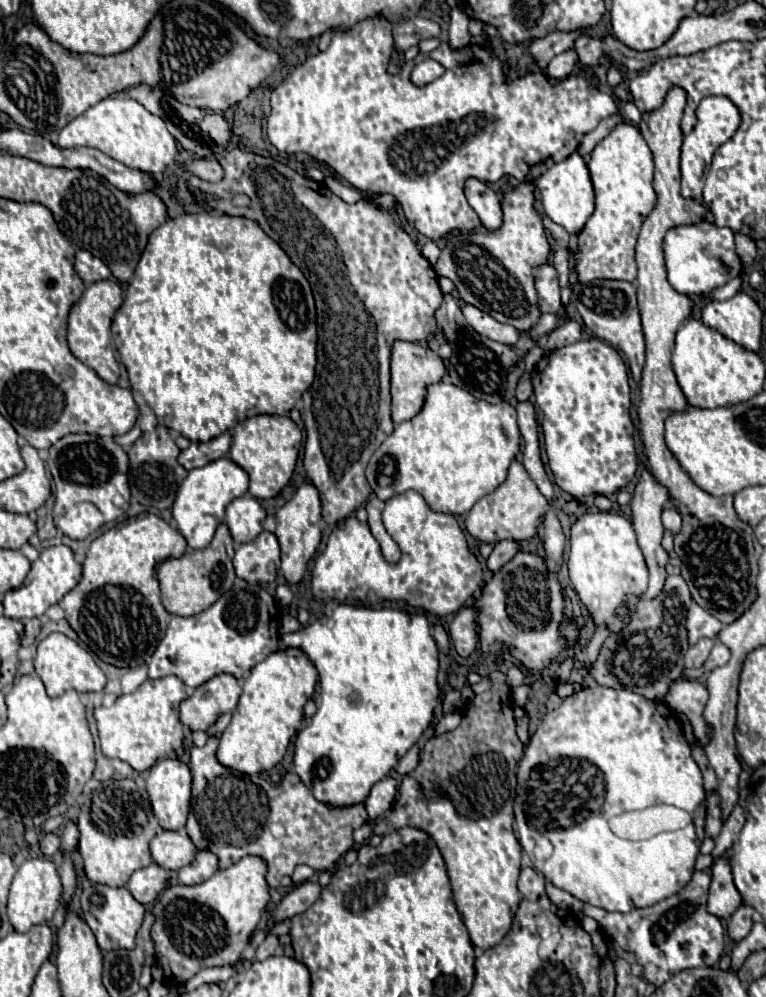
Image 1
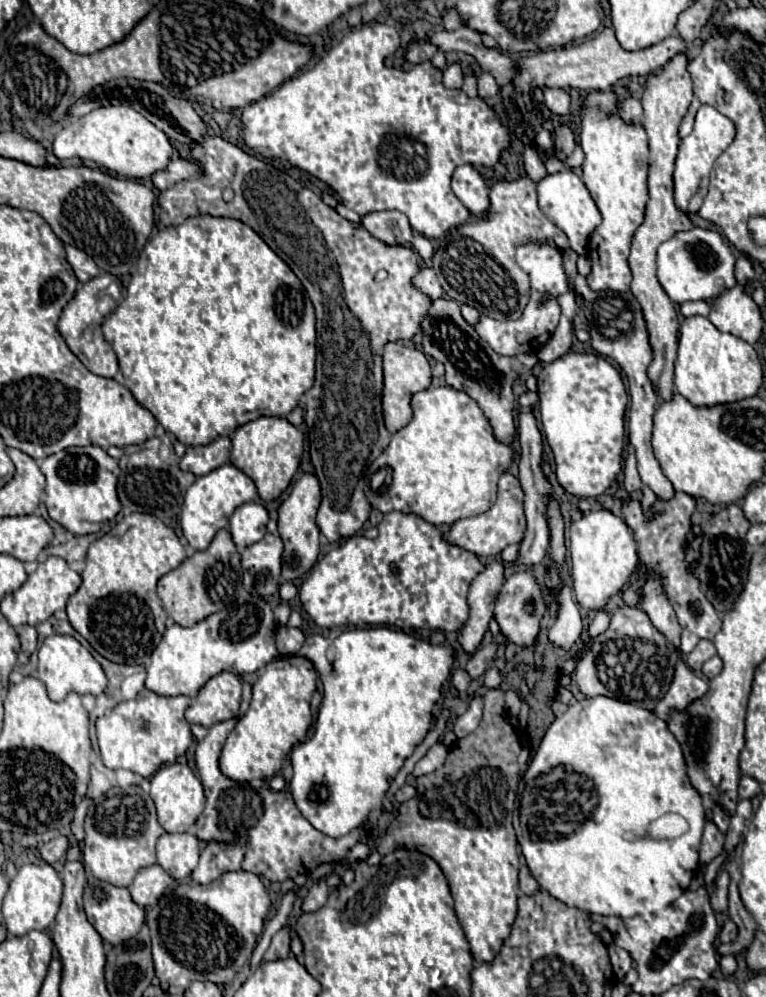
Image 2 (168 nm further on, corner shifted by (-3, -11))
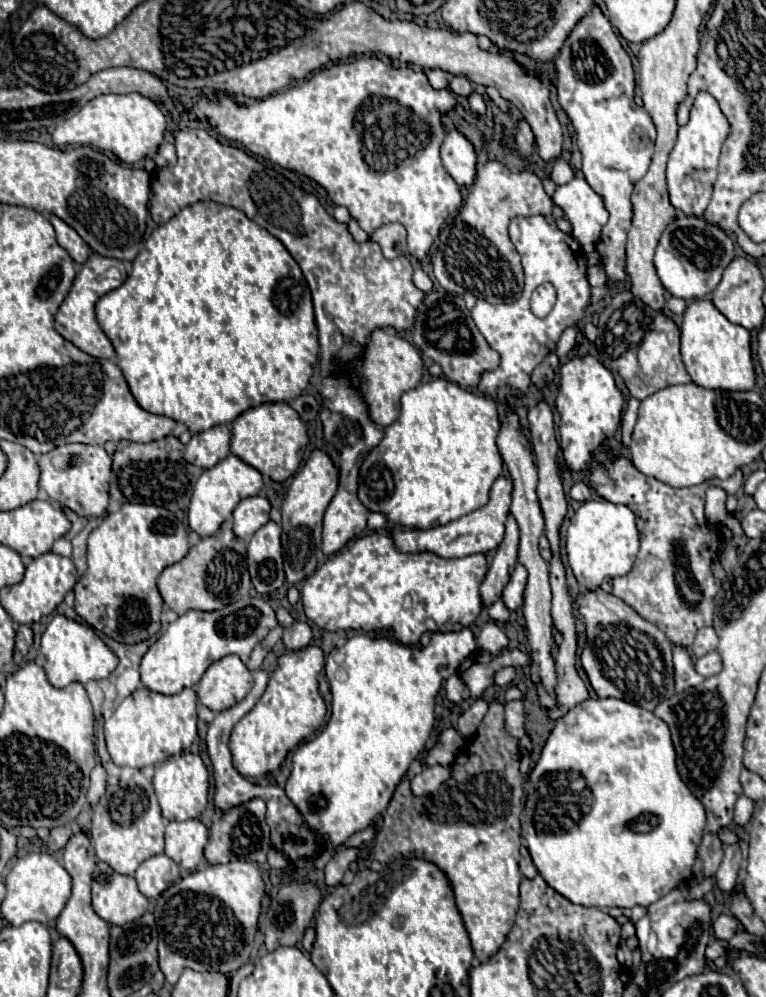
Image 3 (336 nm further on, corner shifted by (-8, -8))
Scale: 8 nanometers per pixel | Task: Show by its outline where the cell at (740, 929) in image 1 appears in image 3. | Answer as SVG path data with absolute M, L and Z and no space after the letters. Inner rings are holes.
M721 914L713 922L713 934L717 940L731 940L731 936L737 932L737 920L731 914Z

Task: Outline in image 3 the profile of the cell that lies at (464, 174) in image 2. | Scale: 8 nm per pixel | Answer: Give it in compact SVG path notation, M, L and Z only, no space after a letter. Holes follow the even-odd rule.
M451 128L445 134L445 140L441 144L441 160L445 170L453 176L457 184L461 186L473 184L477 156L473 144L457 128Z

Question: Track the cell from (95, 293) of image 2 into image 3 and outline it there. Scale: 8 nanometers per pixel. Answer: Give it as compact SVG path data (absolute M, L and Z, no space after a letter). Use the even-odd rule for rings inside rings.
M97 252L89 254L87 262L81 264L81 270L77 272L75 280L73 280L73 286L69 290L69 294L65 296L63 304L59 306L57 314L55 314L55 330L65 338L69 340L71 344L75 344L79 350L87 352L89 356L95 356L95 358L113 358L115 356L115 350L113 350L113 344L109 342L109 338L103 334L103 330L99 328L97 320L95 320L95 302L107 294L109 290L117 288L123 284L121 278L109 278L105 276L105 272L109 268L117 268L117 270L123 270L123 264L115 258L107 258L107 256L99 256Z

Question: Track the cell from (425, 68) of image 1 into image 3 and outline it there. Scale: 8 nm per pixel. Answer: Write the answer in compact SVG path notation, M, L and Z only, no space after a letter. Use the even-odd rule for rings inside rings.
M453 76L451 82L449 82L449 90L453 94L457 94L457 96L465 96L467 98L473 92L473 84L465 76Z

